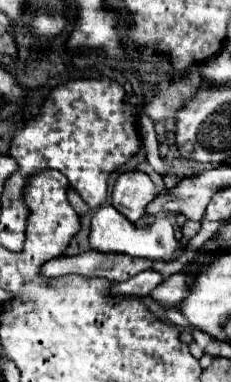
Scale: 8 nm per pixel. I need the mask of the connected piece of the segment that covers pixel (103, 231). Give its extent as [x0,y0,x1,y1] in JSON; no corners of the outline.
[89,205,183,261]

